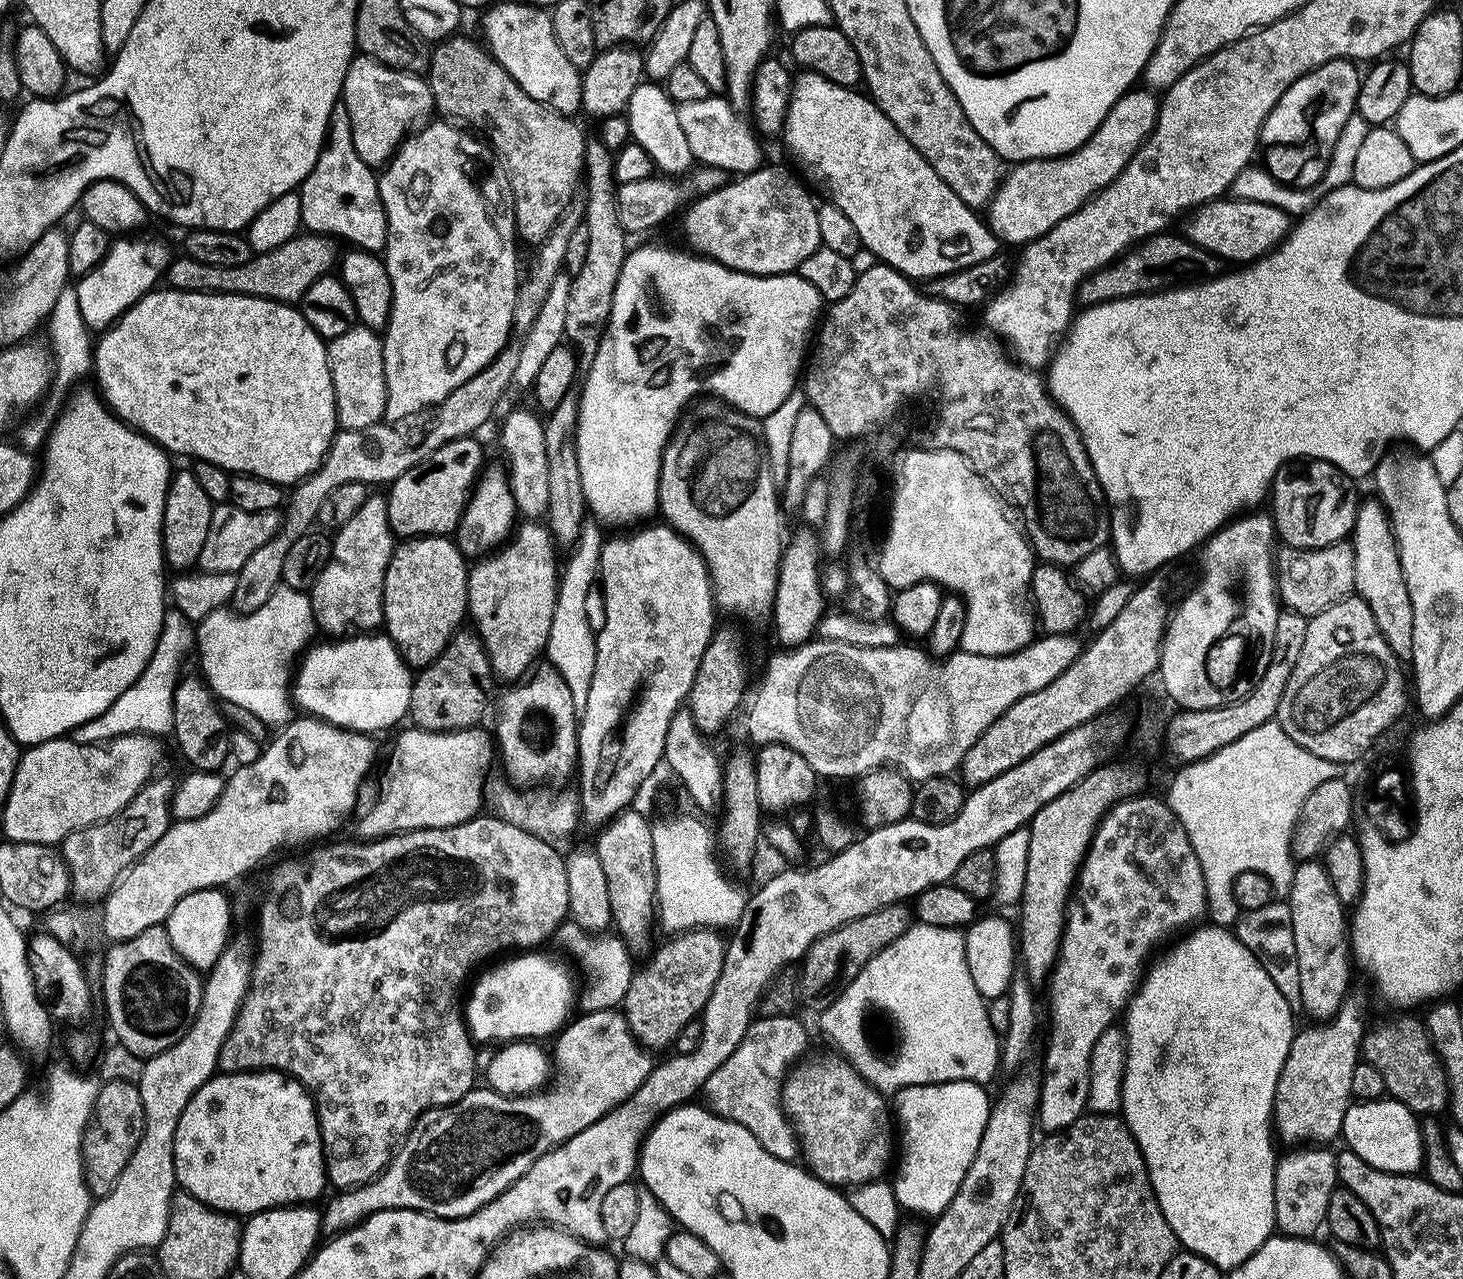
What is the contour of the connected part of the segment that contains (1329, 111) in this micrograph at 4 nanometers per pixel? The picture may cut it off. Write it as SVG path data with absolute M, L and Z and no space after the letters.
M1334 60L1313 70L1290 86L1261 130L1263 167L1279 182L1293 190L1312 188L1330 172L1332 152L1346 130L1346 122L1357 115L1362 72L1348 60Z

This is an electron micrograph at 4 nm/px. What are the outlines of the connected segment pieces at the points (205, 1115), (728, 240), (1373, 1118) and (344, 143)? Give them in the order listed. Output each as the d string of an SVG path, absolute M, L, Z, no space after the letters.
M275 1070L216 1074L209 1078L186 1106L182 1122L178 1122L174 1166L177 1185L183 1191L217 1212L237 1218L251 1218L272 1208L311 1205L329 1187L316 1102L299 1080Z
M761 166L757 172L750 172L739 177L740 180L730 182L717 192L711 192L708 196L699 197L695 202L696 205L688 212L688 217L684 220L684 232L688 235L688 244L693 253L699 254L707 259L721 264L729 268L732 272L744 272L747 276L787 276L795 273L801 266L802 262L806 262L806 258L810 258L821 247L823 242L823 226L821 224L821 209L818 207L817 201L812 201L812 196L787 172L784 168L768 168L769 166Z
M1385 1098L1369 1104L1353 1103L1346 1114L1342 1140L1347 1151L1358 1154L1362 1162L1379 1172L1389 1172L1395 1176L1415 1176L1424 1166L1424 1139L1420 1133L1421 1121L1397 1100Z
M338 106L332 115L328 127L328 138L323 152L320 153L314 170L307 176L298 189L302 198L302 218L304 228L318 236L335 238L337 241L349 240L359 251L380 254L388 247L388 219L380 193L380 182L377 173L362 158L358 158L358 150L354 147L354 130L350 126L350 114L342 106Z

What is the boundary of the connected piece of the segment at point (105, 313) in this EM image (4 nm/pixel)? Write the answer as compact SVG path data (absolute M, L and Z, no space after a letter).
M120 238L115 241L108 249L108 257L90 275L83 277L79 281L80 285L75 285L75 292L78 294L78 306L82 310L84 325L89 330L107 330L116 321L121 320L124 315L137 304L143 296L157 287L160 275L164 272L164 267L172 260L172 252L164 244L152 240L136 240L140 238Z

